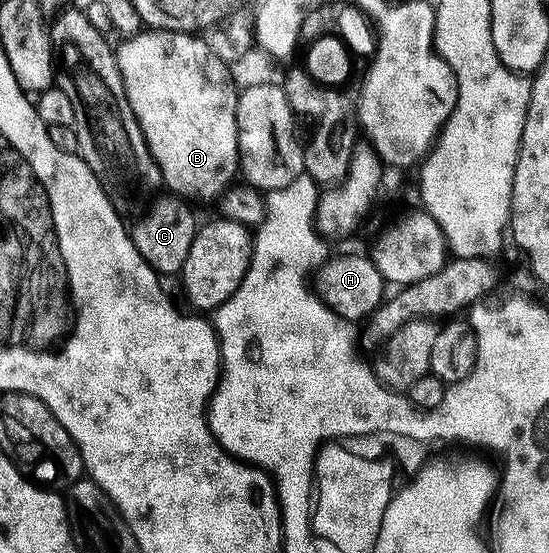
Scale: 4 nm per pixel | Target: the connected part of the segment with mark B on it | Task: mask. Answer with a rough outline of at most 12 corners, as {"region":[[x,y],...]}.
{"region":[[146,28],[116,53],[165,189],[240,170],[239,91],[205,37]]}

